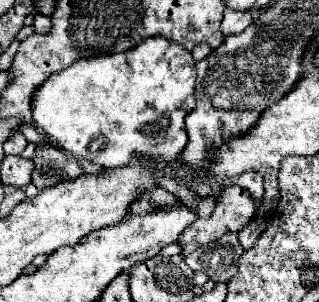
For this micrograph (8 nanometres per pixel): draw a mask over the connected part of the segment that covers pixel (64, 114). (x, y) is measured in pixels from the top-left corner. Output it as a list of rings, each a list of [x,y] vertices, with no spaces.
[[[153,36],[143,40],[137,48],[129,52],[81,58],[69,68],[51,74],[33,92],[33,122],[67,152],[79,158],[87,158],[103,168],[125,166],[133,152],[143,152],[153,158],[159,158],[159,168],[163,168],[163,164],[175,160],[187,144],[185,114],[195,106],[195,78],[197,68],[191,52],[163,36]]]

